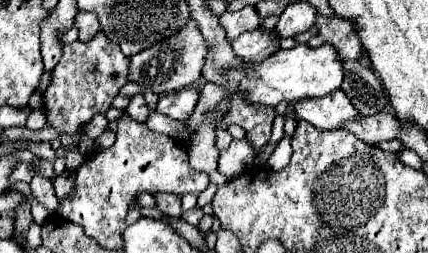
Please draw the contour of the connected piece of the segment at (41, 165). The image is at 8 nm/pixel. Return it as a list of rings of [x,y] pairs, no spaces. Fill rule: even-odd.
[[[35,158],[31,164],[35,166],[36,173],[40,173],[42,176],[45,176],[48,179],[54,178],[53,163],[49,160],[41,160],[41,158]]]

